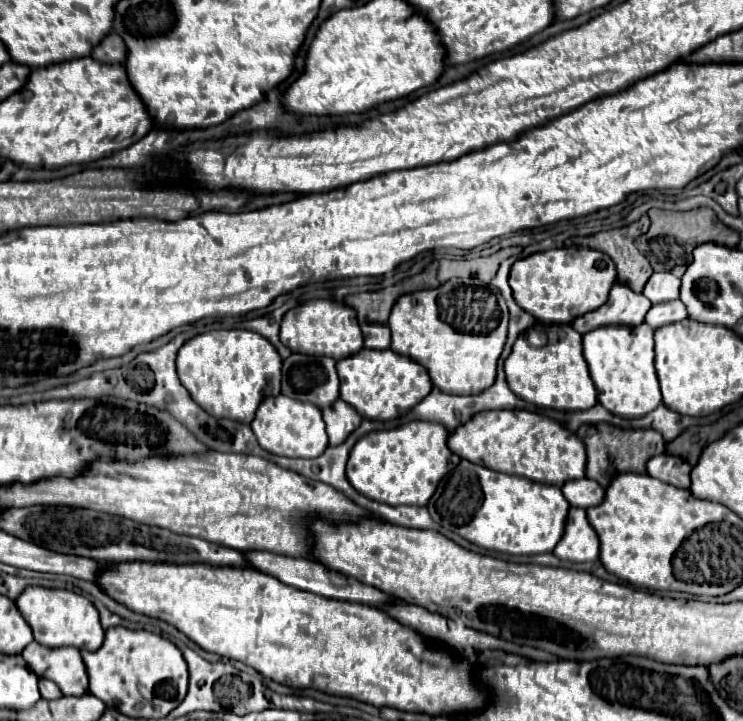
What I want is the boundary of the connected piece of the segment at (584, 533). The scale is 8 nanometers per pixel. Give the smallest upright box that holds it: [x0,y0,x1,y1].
[553,508,599,562]

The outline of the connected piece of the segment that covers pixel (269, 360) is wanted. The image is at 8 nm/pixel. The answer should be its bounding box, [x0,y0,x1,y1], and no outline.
[177,330,281,422]

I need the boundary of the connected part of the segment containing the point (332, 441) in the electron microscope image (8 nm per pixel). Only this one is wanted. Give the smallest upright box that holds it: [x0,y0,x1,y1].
[323,398,361,446]

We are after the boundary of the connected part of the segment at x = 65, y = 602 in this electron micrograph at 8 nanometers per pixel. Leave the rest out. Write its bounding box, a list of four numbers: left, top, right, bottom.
[17,586,103,652]

